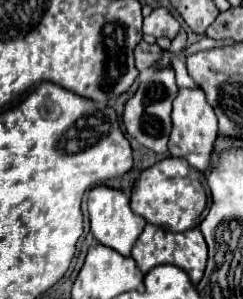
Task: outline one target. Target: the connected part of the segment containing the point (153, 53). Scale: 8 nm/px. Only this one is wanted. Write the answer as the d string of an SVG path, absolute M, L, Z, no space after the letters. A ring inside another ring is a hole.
M144 40L136 46L134 50L134 64L138 70L146 70L148 66L154 64L154 60L160 56L160 46L158 44L146 44Z

